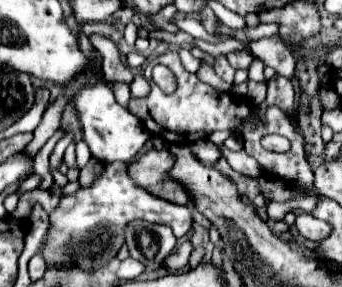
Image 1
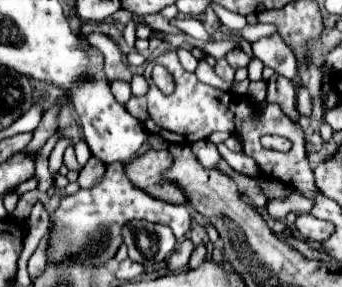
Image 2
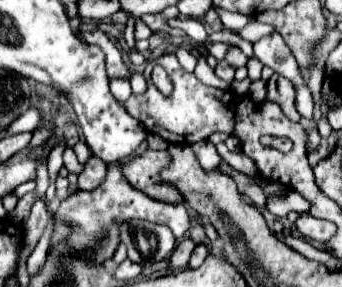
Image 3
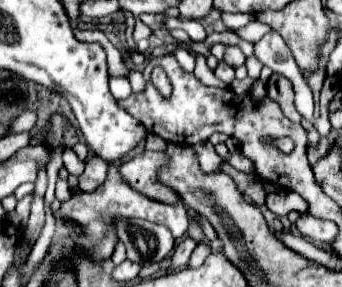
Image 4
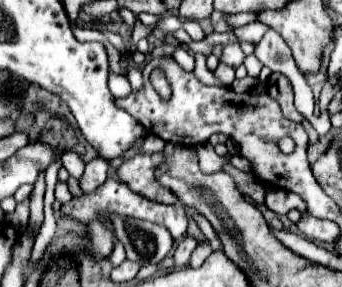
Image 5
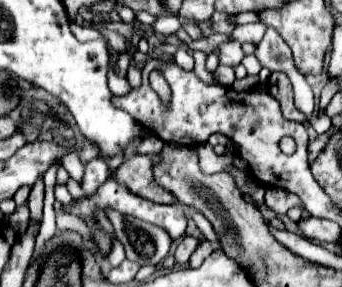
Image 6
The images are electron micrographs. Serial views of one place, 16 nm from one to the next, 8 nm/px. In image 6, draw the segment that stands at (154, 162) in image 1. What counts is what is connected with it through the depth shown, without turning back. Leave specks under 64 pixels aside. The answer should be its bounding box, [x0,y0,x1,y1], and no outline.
[114,156,176,204]

